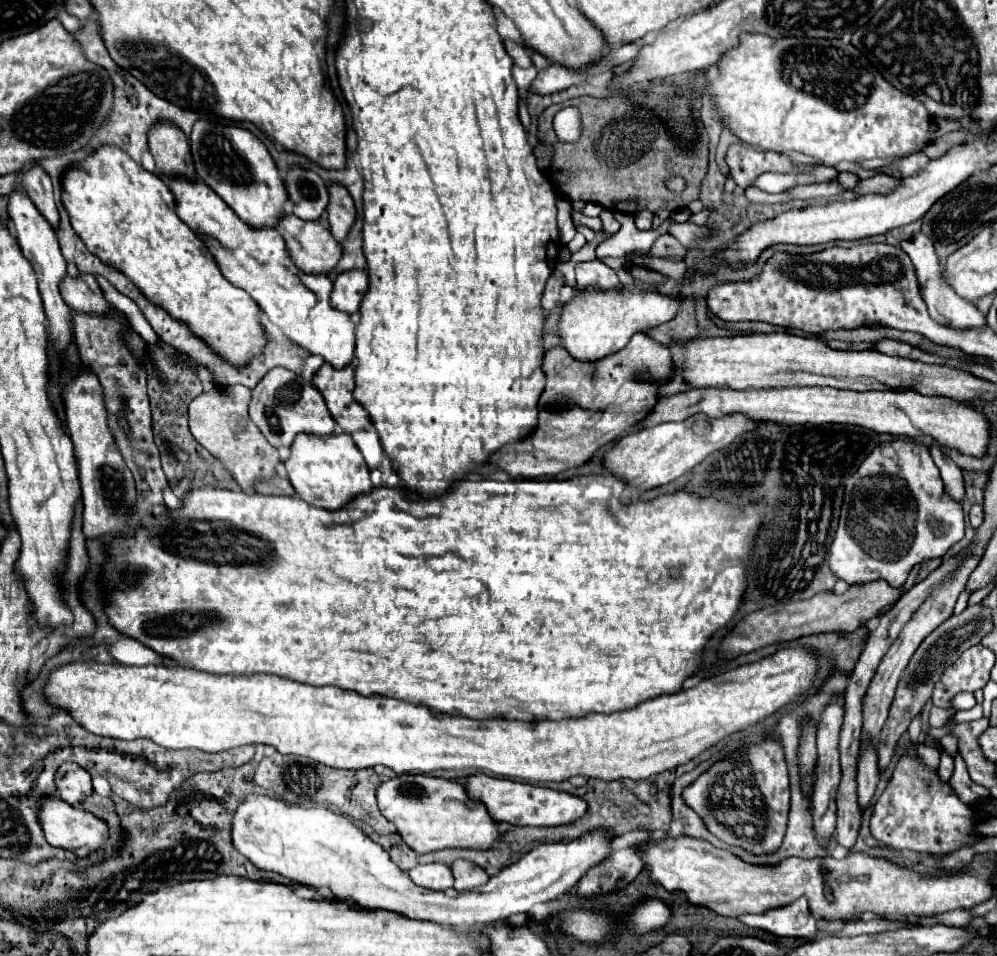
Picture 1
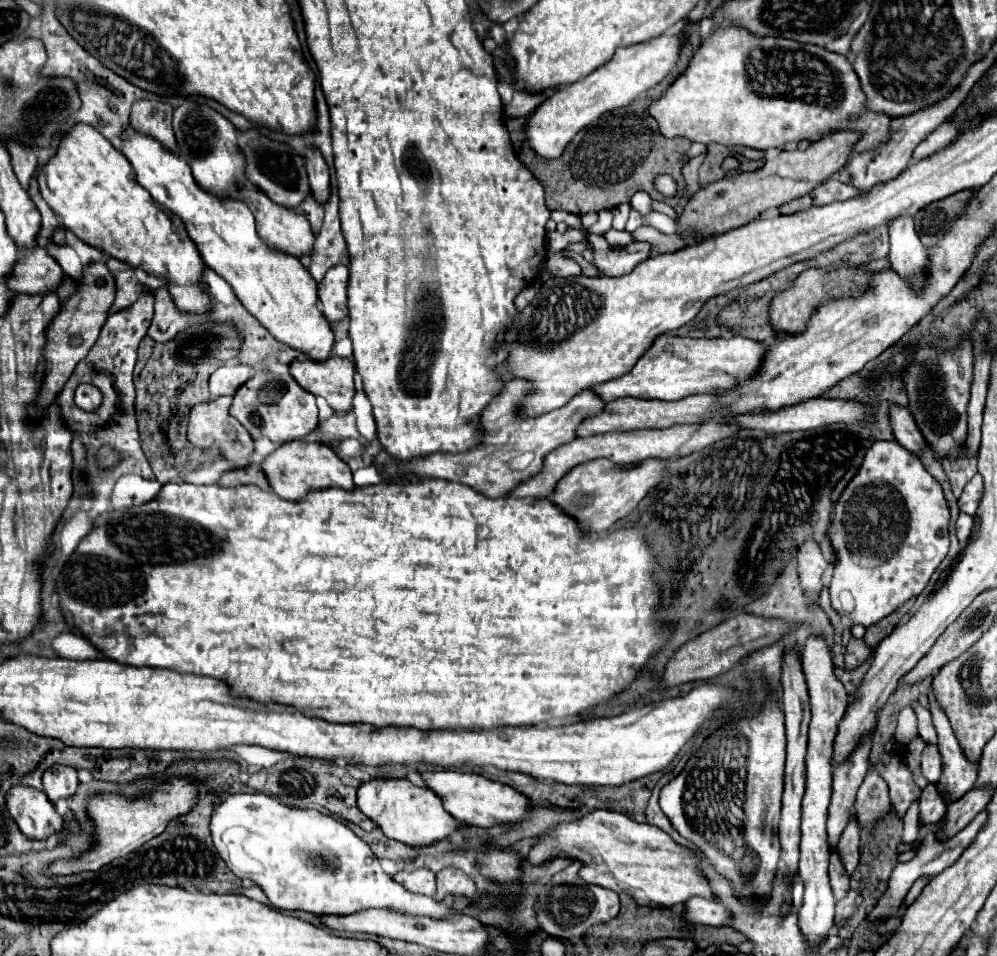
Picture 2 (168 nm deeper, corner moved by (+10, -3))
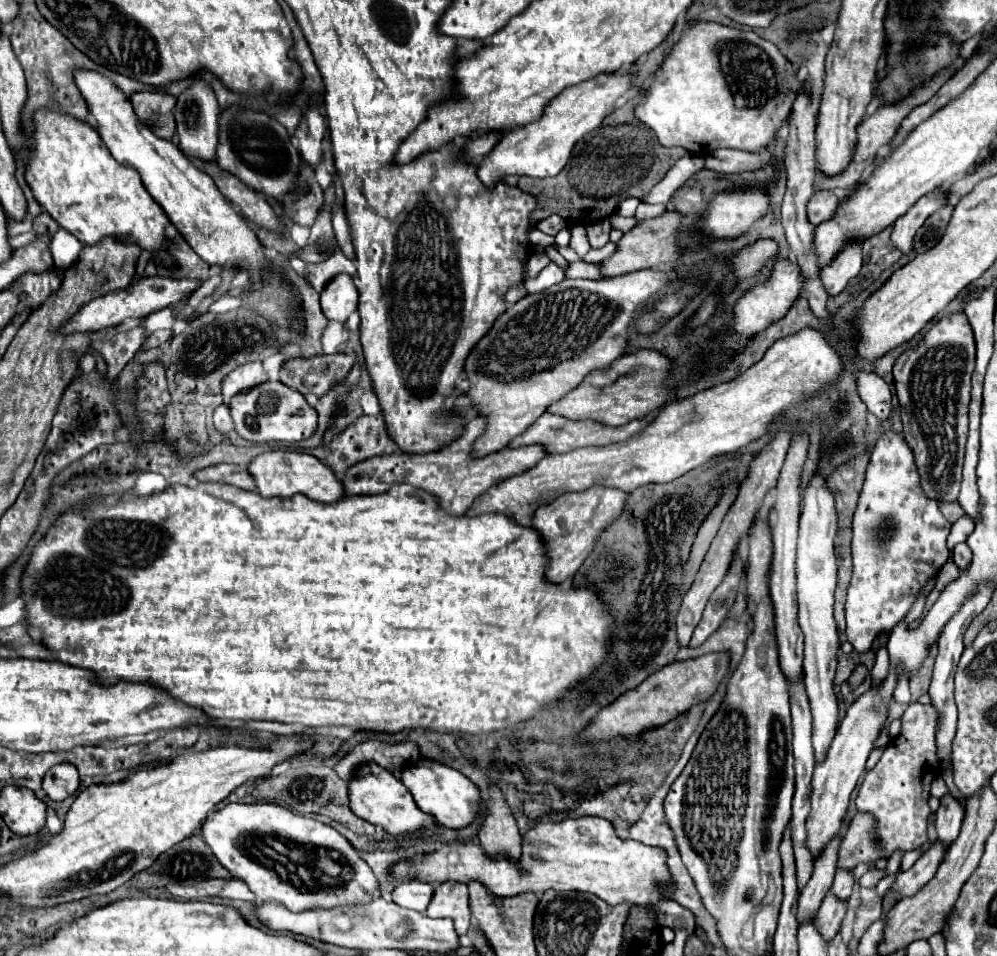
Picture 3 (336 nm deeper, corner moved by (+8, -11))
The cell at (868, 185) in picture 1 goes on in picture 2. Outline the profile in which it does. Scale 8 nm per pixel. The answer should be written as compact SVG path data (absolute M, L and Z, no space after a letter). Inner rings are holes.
M831 178L813 190L813 206L831 204L835 200L849 200L855 196L857 196L857 190L853 186L847 186L847 184L839 182L837 178Z

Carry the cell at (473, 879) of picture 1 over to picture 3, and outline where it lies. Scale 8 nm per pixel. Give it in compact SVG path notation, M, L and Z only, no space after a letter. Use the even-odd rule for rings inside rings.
M443 882L435 886L433 900L427 908L433 918L451 918L455 922L457 934L463 936L471 924L471 908L469 908L469 890L463 882Z

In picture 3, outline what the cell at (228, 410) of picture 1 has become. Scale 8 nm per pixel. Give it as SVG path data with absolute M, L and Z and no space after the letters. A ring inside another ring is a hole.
M221 404L215 412L213 412L213 424L217 428L219 434L223 434L227 438L227 434L233 430L233 420L229 416L229 408Z

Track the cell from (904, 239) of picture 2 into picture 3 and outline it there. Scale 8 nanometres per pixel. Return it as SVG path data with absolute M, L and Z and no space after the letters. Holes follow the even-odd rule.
M931 192L929 196L923 196L921 200L917 200L917 204L913 204L903 216L899 216L893 222L893 230L891 230L891 242L893 246L903 252L905 256L913 254L913 236L915 232L923 226L923 222L927 220L927 216L931 212L935 212L945 200L937 200L937 192Z

